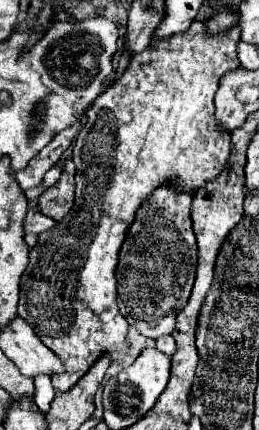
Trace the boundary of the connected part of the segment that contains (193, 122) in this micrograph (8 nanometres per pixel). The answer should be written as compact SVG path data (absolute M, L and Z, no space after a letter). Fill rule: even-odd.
M196 20L190 24L190 28L182 34L174 34L172 38L154 38L150 42L150 46L140 52L140 54L134 54L128 68L110 84L110 88L106 88L96 100L94 104L86 110L86 120L82 124L82 130L78 132L74 144L72 144L72 162L76 164L76 194L74 194L74 206L72 210L50 230L42 232L38 236L38 242L34 248L28 250L28 266L26 270L22 272L22 278L20 278L20 304L18 304L18 316L24 318L36 332L36 336L42 340L42 344L46 344L56 356L74 356L74 370L72 372L64 372L64 374L58 374L54 376L52 384L56 390L60 392L66 392L70 390L86 372L88 368L102 356L110 356L112 362L116 360L122 360L126 356L126 350L128 350L128 342L126 342L126 334L128 334L128 322L118 316L118 304L116 304L116 276L114 276L114 270L116 270L116 264L118 264L118 252L120 252L120 246L126 238L126 230L130 228L130 222L134 222L134 214L138 210L138 206L142 206L142 202L156 190L156 186L162 186L162 184L168 184L176 190L198 190L200 186L204 186L206 182L214 180L228 156L230 156L230 134L226 134L226 130L222 130L216 122L214 122L214 94L218 90L218 82L222 78L222 74L234 70L240 66L238 58L236 58L236 44L240 40L240 26L232 26L224 32L208 32L206 30L206 24L204 20Z

